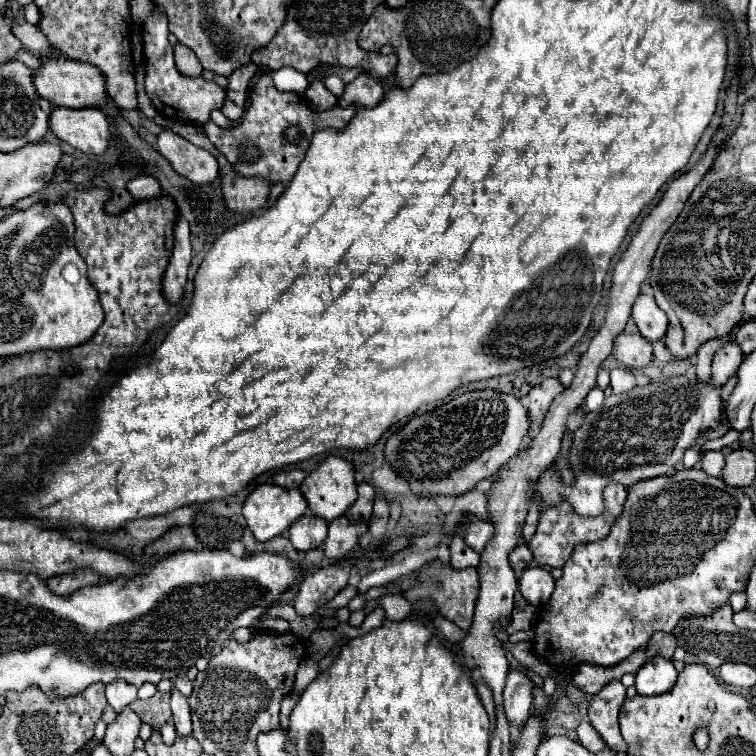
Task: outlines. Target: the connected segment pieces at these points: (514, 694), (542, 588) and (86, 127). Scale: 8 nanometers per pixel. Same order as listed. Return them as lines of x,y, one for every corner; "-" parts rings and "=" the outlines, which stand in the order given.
513,670
507,676
503,690
503,710
507,722
521,730
531,716
531,680
523,670
=
541,566
527,568
519,578
519,590
533,606
545,604
545,600
549,600
551,592
553,592
553,588
555,588
555,584
553,584
551,572
=
53,108
51,130
85,154
103,154
109,146
109,122
99,108

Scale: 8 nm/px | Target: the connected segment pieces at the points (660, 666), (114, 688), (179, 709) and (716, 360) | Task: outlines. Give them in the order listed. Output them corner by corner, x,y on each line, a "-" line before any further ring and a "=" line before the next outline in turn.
657,656
645,662
635,678
635,688
641,696
657,696
669,692
675,686
677,670
671,660
661,660
661,656
=
113,680
111,684
107,684
107,700
109,706
119,714
129,702
133,702
137,698
137,688
129,686
123,680
=
173,688
171,690
171,710
173,710
173,722
175,722
175,730
177,736
189,736
191,734
191,716
189,716
189,704
187,698
=
735,340
721,346
713,356
713,366
711,366
713,386
715,388
725,386
725,382
737,372
741,360
743,360
743,352
741,352
741,348
739,348
739,344

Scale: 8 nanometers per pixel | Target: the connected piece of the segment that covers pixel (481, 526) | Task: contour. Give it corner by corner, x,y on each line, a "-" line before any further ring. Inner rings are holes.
469,516
469,526
465,528
465,542
477,550
483,552
487,542
492,539
494,535
494,526
491,522
479,520
475,516

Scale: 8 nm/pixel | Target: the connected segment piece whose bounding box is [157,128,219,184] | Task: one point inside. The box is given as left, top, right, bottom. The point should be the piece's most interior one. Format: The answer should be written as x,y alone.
197,163

